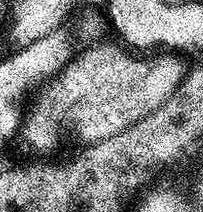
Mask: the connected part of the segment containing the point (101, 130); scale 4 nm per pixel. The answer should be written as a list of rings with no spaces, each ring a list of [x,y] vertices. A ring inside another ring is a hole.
[[[104,42],[89,50],[81,49],[59,74],[39,87],[40,95],[33,100],[32,111],[22,118],[22,136],[24,132],[29,148],[40,153],[37,155],[58,149],[64,134],[79,144],[117,135],[165,104],[178,88],[186,71],[186,63],[180,59],[183,57],[160,52],[157,58],[139,58],[139,53],[120,46]]]

